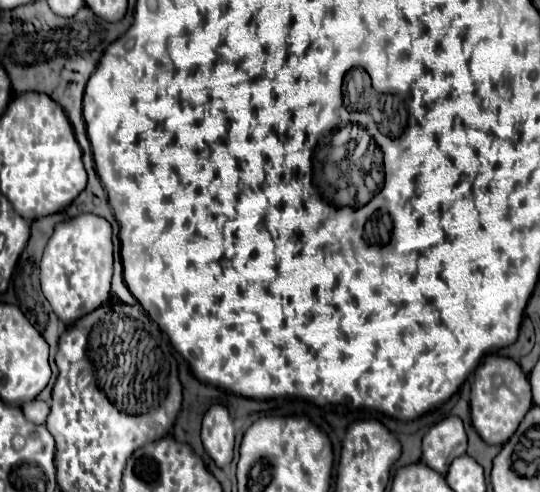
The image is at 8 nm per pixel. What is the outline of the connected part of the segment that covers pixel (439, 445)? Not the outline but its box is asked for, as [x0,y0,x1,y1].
[423,417,467,475]

